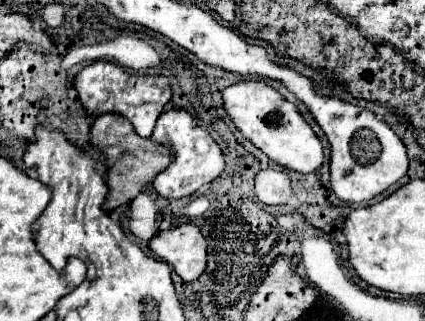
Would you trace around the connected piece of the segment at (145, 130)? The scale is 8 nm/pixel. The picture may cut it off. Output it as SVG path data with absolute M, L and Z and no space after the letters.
M103 60L85 66L75 76L73 86L77 90L77 98L81 106L89 116L95 116L95 118L101 114L125 116L133 124L135 132L143 138L151 136L155 122L163 112L163 106L171 100L171 86L165 76L131 76L121 66L103 62Z

